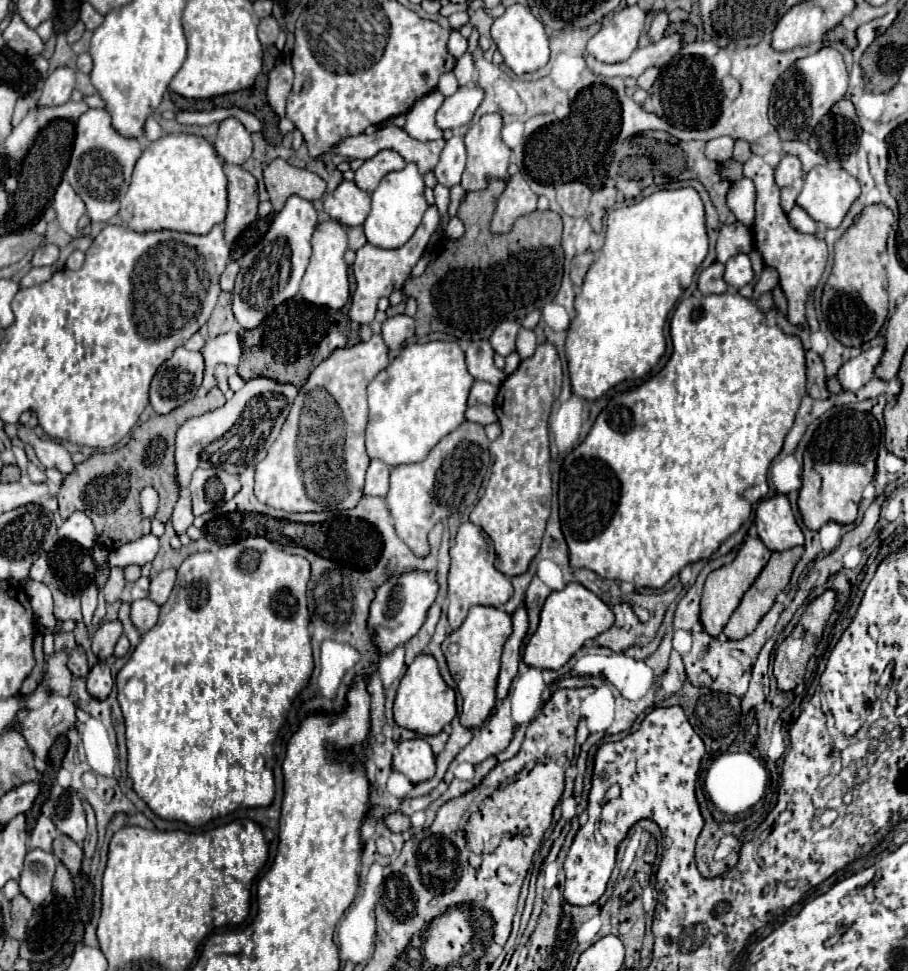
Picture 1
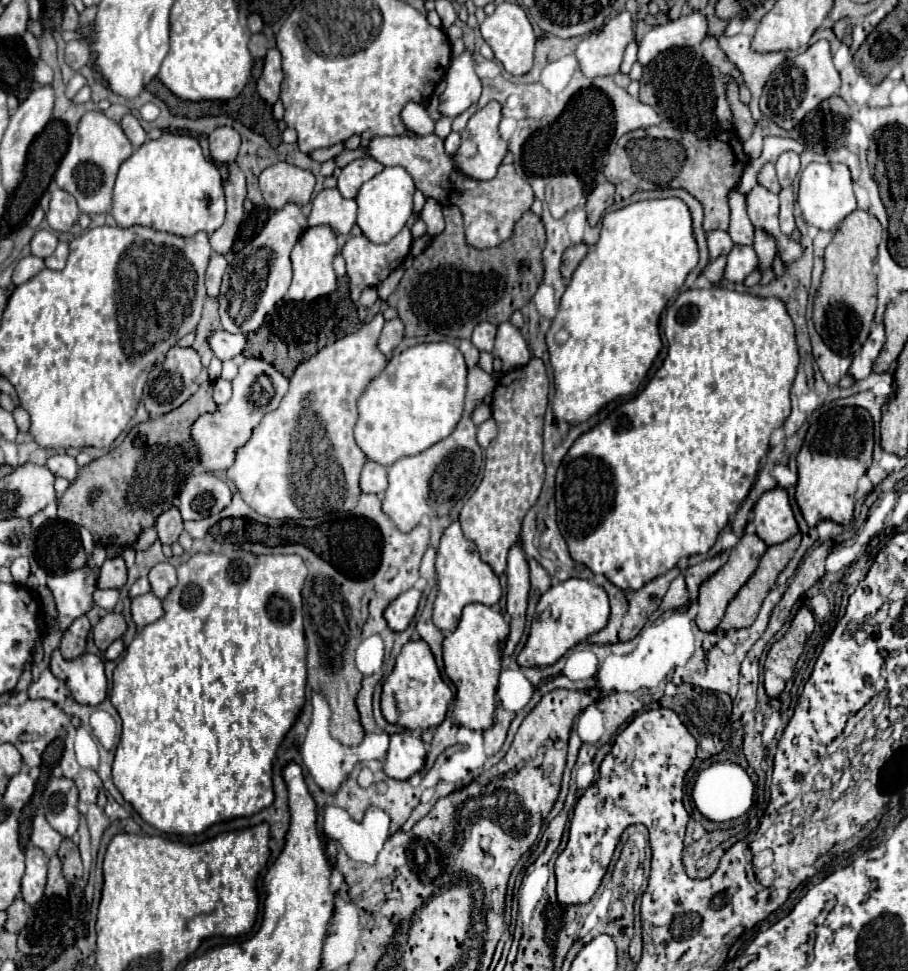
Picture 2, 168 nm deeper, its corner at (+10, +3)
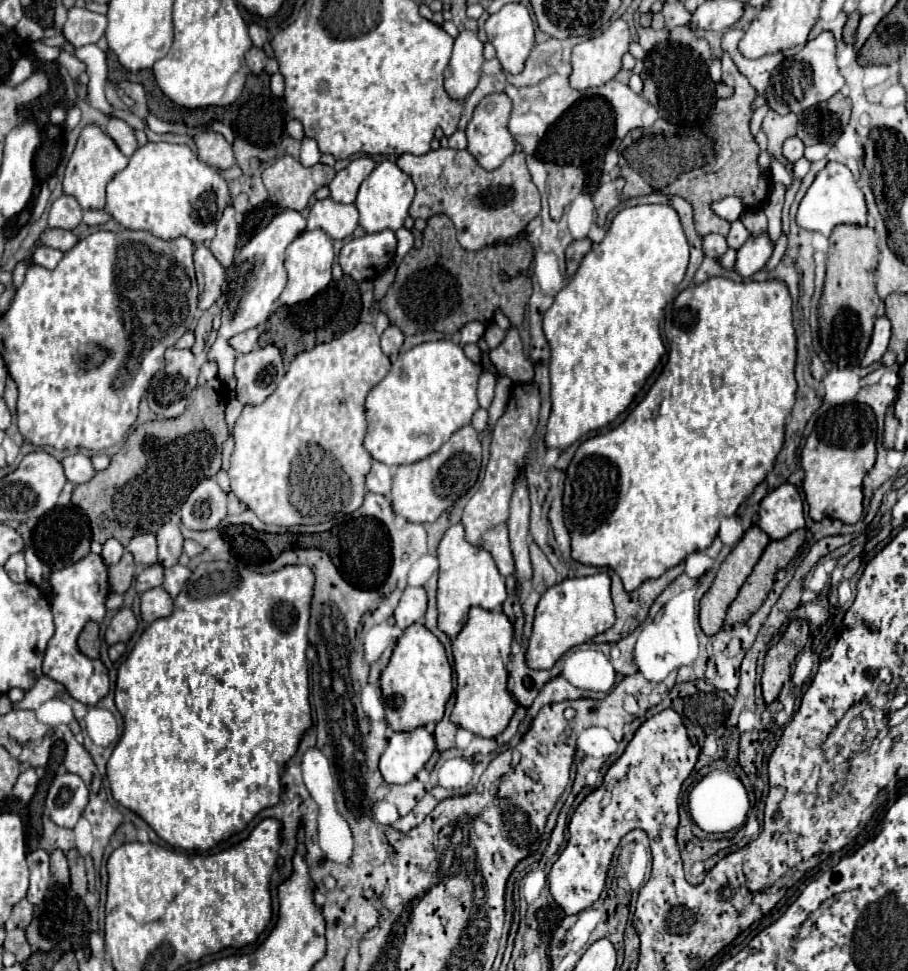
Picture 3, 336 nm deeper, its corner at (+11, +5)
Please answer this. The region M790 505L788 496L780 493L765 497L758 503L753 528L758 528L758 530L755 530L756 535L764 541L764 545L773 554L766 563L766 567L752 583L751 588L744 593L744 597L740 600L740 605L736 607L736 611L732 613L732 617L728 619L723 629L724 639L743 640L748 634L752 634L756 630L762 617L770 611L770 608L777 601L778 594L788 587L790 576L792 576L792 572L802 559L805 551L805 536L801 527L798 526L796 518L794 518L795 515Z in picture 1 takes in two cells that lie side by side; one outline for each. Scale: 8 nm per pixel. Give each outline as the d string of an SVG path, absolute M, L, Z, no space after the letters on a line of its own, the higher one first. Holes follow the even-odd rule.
M776 493L765 497L756 508L753 528L757 536L771 552L783 552L804 545L804 534L794 518L790 500L786 494Z
M804 545L795 546L783 552L774 552L771 554L770 560L766 563L766 567L760 572L760 575L751 588L749 588L744 597L740 600L740 605L736 607L736 611L732 613L732 617L728 619L726 626L723 629L723 638L730 640L743 640L748 634L752 634L762 617L770 611L775 601L777 601L778 594L788 587L788 582L792 576L792 572L798 565L800 559L804 554Z

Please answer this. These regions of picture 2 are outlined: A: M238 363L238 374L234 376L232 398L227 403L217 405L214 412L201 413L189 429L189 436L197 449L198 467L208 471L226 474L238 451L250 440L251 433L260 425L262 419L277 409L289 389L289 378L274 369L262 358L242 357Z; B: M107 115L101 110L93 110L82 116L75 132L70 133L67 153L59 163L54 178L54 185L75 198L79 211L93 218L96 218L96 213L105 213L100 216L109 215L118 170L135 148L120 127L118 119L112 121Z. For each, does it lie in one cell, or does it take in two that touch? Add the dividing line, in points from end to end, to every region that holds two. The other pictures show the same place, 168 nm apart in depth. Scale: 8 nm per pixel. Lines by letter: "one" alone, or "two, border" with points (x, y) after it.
A: one
B: one

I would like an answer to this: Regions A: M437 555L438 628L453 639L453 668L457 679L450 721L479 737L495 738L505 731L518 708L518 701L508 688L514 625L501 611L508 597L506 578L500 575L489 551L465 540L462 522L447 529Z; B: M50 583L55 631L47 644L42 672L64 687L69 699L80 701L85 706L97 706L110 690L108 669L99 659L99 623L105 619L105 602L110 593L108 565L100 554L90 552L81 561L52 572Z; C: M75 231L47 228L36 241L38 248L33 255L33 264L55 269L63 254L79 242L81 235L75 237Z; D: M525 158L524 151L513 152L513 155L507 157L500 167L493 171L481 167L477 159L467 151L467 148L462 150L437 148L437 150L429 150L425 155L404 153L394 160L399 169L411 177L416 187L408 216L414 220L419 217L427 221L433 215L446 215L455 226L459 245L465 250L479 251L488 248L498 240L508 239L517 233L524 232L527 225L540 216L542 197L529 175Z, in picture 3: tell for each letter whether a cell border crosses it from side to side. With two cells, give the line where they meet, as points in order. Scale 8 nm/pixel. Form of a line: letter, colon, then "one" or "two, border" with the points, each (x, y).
A: two, border (500, 611), (474, 606), (468, 612), (466, 622), (453, 639)
B: two, border (98, 623), (90, 620), (80, 631), (77, 639), (78, 647), (87, 656), (98, 658)
C: two, border (38, 246), (47, 244), (54, 248), (59, 248), (64, 253)
D: one

